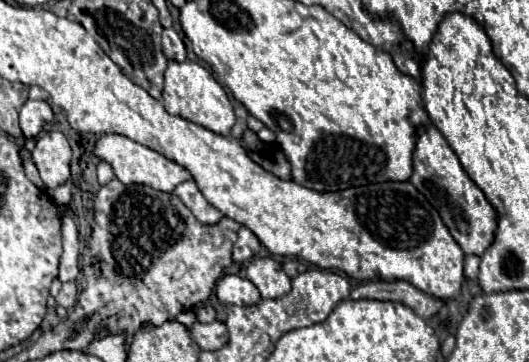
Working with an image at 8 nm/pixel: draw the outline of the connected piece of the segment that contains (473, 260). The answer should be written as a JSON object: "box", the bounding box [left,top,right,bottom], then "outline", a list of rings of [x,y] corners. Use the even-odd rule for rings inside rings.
{"box":[465,254,479,280],"outline":[[[471,254],[465,258],[465,278],[471,280],[477,278],[477,274],[479,274],[479,256]]]}

